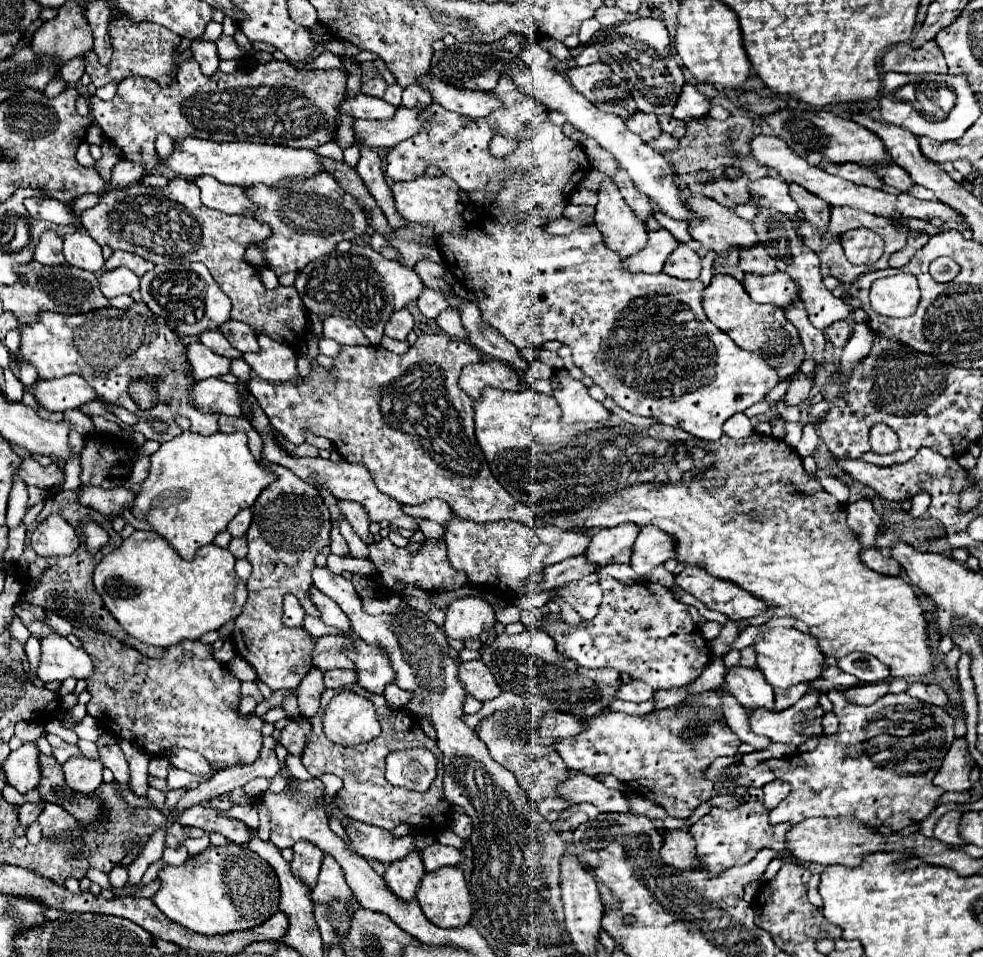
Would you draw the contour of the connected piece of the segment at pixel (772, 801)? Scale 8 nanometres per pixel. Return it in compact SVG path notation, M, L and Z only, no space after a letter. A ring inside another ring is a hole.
M773 780L773 782L769 782L769 784L765 784L763 786L763 792L765 792L765 798L763 798L763 804L765 804L765 808L775 808L787 794L789 794L789 786L787 786L787 782L783 782L783 780Z

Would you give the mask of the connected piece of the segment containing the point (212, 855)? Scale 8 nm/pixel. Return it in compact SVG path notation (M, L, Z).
M239 844L227 848L209 846L193 858L191 866L161 868L159 880L161 888L153 896L157 908L169 920L203 936L249 930L279 912L279 882L275 872L271 872L263 858Z

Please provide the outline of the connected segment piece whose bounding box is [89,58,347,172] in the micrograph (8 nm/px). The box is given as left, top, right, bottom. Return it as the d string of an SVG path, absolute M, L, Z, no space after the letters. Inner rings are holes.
M187 58L179 62L177 80L167 88L147 78L125 78L119 82L113 100L103 102L93 96L89 102L97 126L101 126L105 136L115 142L123 158L143 164L147 172L153 172L153 168L159 168L159 156L155 150L159 134L169 134L173 142L183 142L185 138L203 138L213 142L239 140L315 150L335 138L345 82L347 74L337 68L307 70L277 60L237 68L233 74L215 72L205 76L197 60ZM283 84L287 88L287 110L279 112L279 108L283 108L283 100L279 98Z

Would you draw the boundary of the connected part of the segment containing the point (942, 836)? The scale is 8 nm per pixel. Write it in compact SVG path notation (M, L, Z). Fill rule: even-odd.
M947 812L939 818L939 822L933 828L933 834L937 840L945 842L945 844L961 844L959 842L959 834L957 834L957 826L959 826L959 812Z

